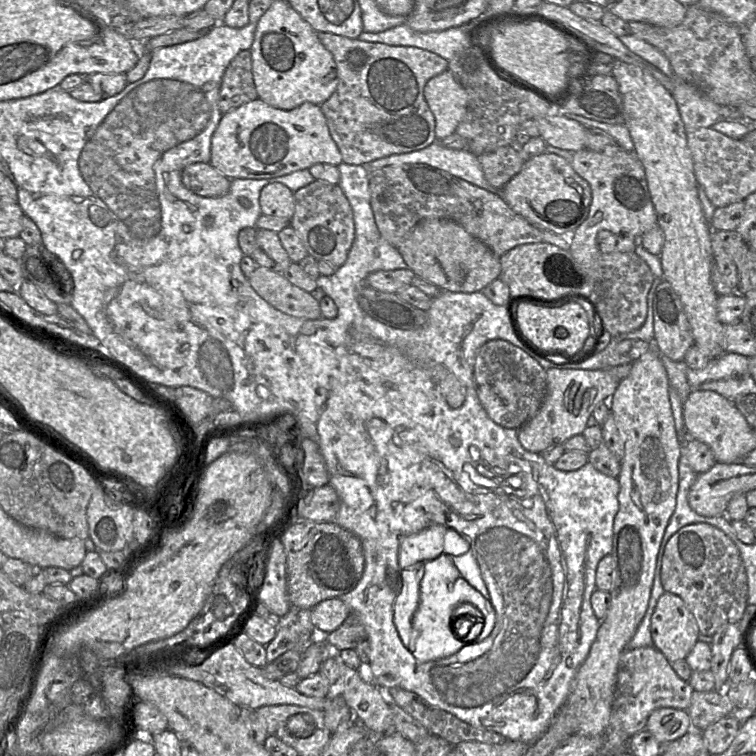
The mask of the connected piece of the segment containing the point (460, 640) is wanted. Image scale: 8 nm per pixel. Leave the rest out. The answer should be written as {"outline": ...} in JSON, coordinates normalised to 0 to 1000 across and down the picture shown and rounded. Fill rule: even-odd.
{"outline":[[[623,726],[608,735],[585,731],[563,742],[560,753],[554,799],[544,823],[544,843],[549,836],[552,837],[544,864],[554,877],[597,868],[618,852],[642,845],[651,836],[656,823],[655,807]],[[610,798],[622,798],[628,802],[636,810],[639,823],[630,816],[622,816],[611,824],[607,817],[602,823],[604,815],[599,819],[599,810]],[[619,820],[627,820],[632,825],[632,832],[627,837],[624,837],[626,831],[620,831],[622,825],[615,825]]]}

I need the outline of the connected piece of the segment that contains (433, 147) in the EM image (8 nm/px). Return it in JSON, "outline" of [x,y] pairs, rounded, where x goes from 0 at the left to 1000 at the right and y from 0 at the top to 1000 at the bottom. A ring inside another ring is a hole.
{"outline":[[[578,184],[557,198],[521,204],[476,218],[488,225],[530,217],[565,217],[648,254],[661,255],[663,251],[653,249],[643,238],[631,206],[619,197],[590,196]]]}

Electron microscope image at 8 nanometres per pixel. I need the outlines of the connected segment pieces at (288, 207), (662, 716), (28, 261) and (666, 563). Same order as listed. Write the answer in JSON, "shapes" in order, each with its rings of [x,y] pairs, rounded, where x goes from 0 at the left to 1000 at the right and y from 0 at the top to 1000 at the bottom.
{"shapes":[[[[356,242],[344,254],[343,270],[348,284],[385,291],[390,279],[389,254],[373,242]]],[[[878,935],[866,938],[860,944],[853,964],[860,967],[874,985],[881,985],[902,975],[914,963],[915,955],[909,940]]],[[[57,324],[36,325],[25,345],[32,370],[42,373],[71,401],[94,402],[98,382],[95,365],[86,351]]],[[[919,692],[919,693],[907,694],[886,710],[881,721],[877,739],[876,739],[874,771],[880,783],[886,783],[889,786],[898,788],[907,798],[911,807],[915,810],[915,812],[918,813],[921,819],[926,839],[933,840],[933,841],[942,843],[947,837],[947,835],[958,825],[962,825],[962,824],[976,825],[979,820],[981,819],[984,808],[989,800],[989,796],[988,796],[989,766],[988,766],[987,754],[985,754],[983,742],[980,739],[978,728],[975,722],[972,721],[972,718],[956,702],[935,692]]]]}

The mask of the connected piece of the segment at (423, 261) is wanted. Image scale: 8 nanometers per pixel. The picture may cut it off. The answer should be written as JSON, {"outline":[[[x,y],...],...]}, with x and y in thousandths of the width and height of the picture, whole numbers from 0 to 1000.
{"outline":[[[562,290],[552,296],[525,327],[550,365],[585,384],[624,388],[661,366],[660,340],[638,319],[594,290]]]}

